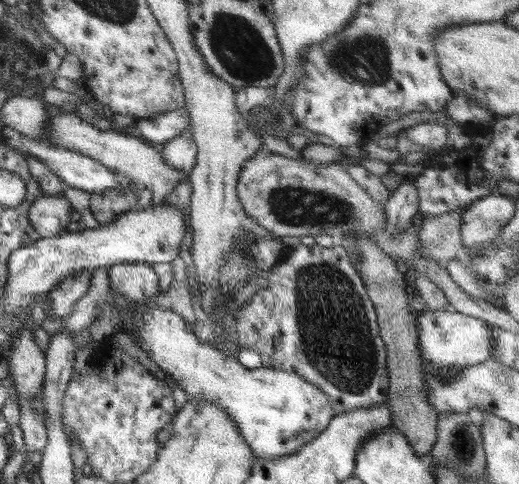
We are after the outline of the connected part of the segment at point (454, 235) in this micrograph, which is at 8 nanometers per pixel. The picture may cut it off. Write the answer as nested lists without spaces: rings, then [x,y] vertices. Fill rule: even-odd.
[[[465,207],[440,215],[426,216],[419,221],[418,254],[432,258],[441,266],[458,256],[462,243],[460,219]]]

